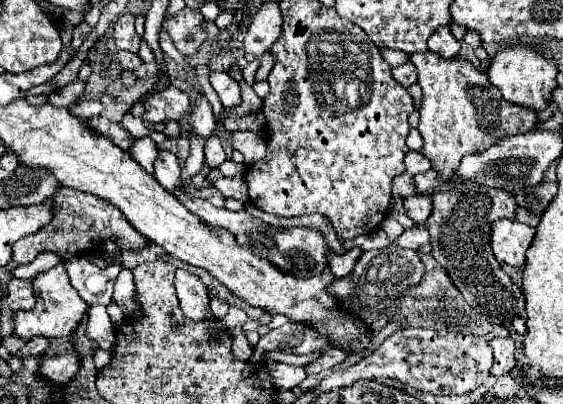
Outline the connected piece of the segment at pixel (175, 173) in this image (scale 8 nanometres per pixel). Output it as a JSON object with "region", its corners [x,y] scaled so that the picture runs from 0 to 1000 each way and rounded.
{"region":[[[286,369],[279,394],[275,394],[275,428],[272,438],[300,473],[307,478],[307,468],[314,458],[321,458],[321,413],[318,413],[318,399],[314,389],[304,379],[304,374],[293,374]]]}

